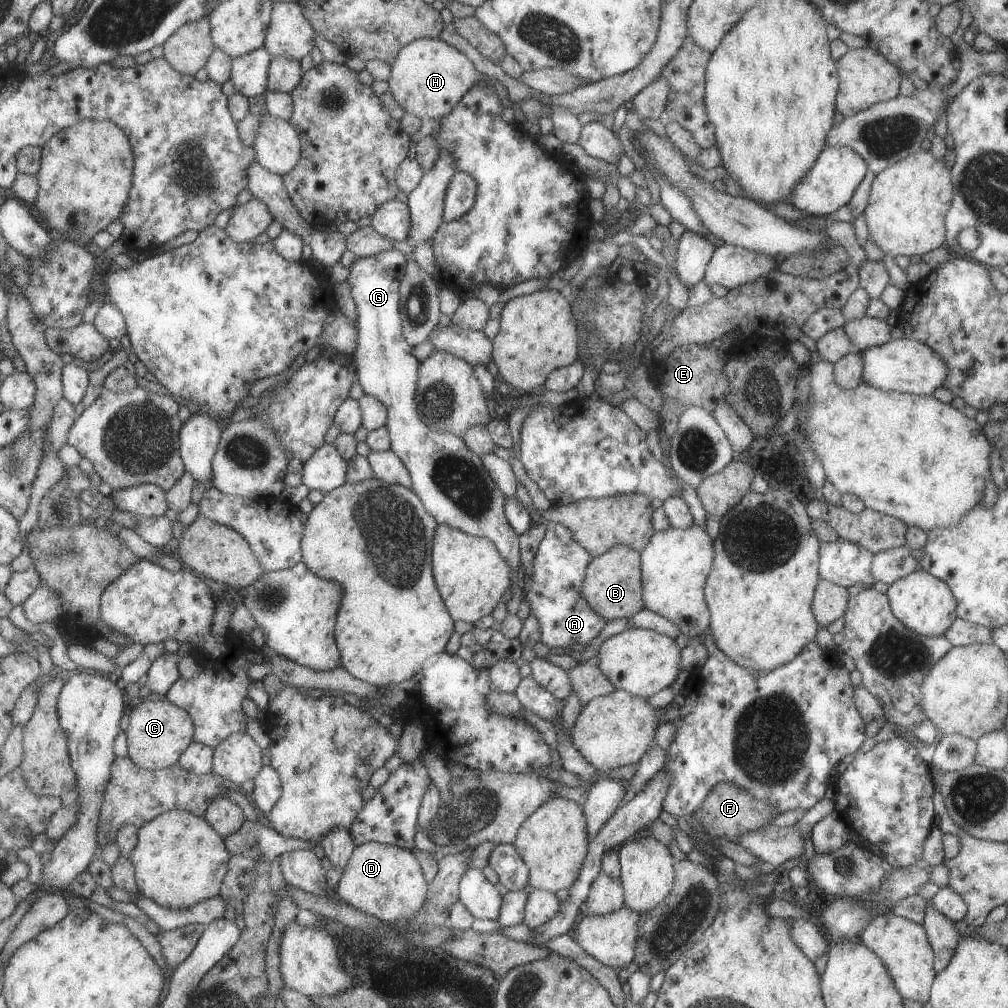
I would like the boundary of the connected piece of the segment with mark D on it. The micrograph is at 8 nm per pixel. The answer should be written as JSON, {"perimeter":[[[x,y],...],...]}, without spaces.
{"perimeter":[[[377,842],[355,845],[337,883],[336,896],[379,921],[394,923],[421,908],[428,883],[421,869],[409,850]]]}

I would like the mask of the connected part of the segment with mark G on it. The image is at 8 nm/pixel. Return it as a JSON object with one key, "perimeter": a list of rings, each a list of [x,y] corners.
{"perimeter":[[[389,249],[369,258],[356,258],[348,268],[349,276],[346,281],[351,288],[350,294],[355,302],[357,314],[354,324],[357,332],[356,348],[351,361],[355,366],[358,383],[364,394],[373,396],[385,406],[384,428],[389,436],[390,450],[405,466],[411,480],[411,489],[423,504],[425,511],[433,516],[437,524],[445,524],[459,532],[489,540],[499,552],[499,556],[505,560],[509,572],[515,571],[517,574],[520,562],[518,535],[505,519],[503,509],[505,500],[485,471],[481,458],[463,443],[459,435],[449,432],[441,434],[427,428],[421,414],[417,412],[414,394],[417,391],[419,363],[415,360],[415,356],[410,355],[412,347],[401,336],[401,316],[399,316],[399,286],[405,266],[406,256],[397,250]]]}

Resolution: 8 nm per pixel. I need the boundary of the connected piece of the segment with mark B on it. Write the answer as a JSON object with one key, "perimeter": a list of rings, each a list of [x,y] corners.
{"perimeter":[[[617,544],[599,557],[593,557],[585,568],[581,584],[581,596],[589,608],[605,622],[629,618],[644,608],[641,598],[641,574],[639,553]]]}

